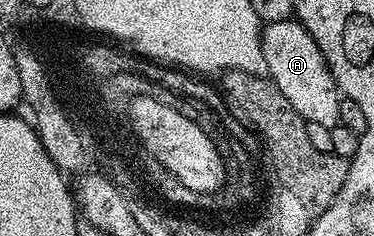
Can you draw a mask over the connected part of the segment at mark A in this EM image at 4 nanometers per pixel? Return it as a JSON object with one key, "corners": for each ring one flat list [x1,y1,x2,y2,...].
{"corners":[[292,19,281,23,263,25,261,51,265,51,267,70,274,74,274,82,282,85,284,93,287,93,291,101,295,102,295,108,299,109,299,115,303,117,304,121,321,123,321,127,329,127,330,129,339,124,339,116,341,115,339,88,321,55,321,51,317,47,317,43,313,43,313,35,309,35,309,31,305,31,305,27,299,20]]}

